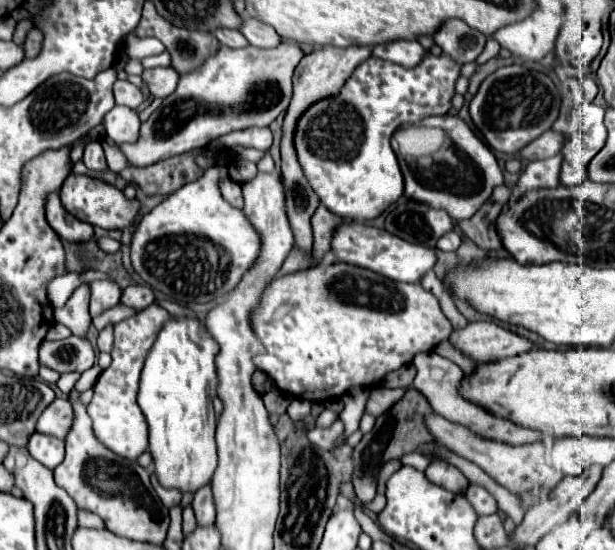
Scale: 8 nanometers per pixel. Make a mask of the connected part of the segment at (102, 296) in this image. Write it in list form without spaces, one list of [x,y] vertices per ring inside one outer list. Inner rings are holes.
[[[95,281],[91,283],[91,317],[101,315],[101,311],[107,311],[109,307],[115,307],[121,297],[121,287],[111,281]]]

